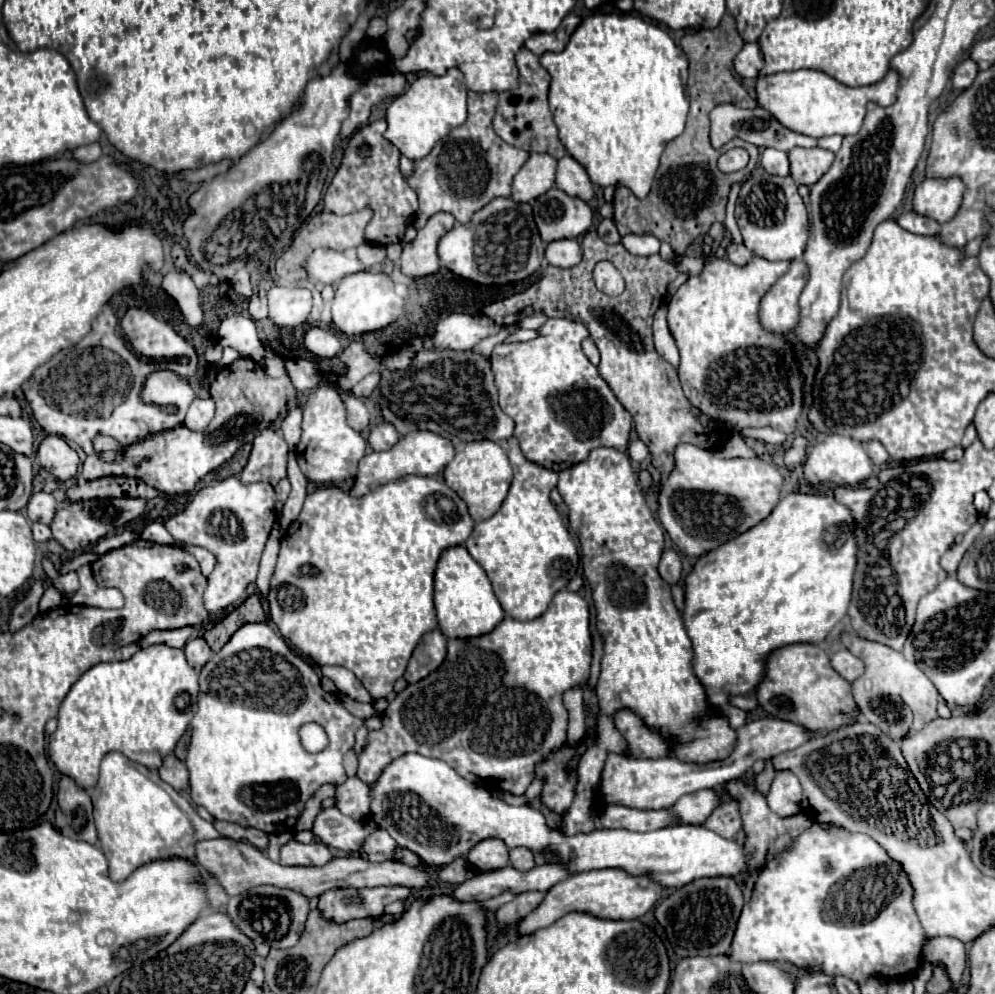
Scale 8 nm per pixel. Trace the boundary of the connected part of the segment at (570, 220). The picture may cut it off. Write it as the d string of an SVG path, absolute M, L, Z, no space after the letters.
M551 188L533 200L533 216L543 242L577 238L591 228L593 212L579 200L559 188Z

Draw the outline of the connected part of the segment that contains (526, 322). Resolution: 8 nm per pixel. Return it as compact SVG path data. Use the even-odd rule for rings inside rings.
M536 312L531 316L522 317L518 322L518 326L521 326L521 329L538 329L545 320L548 318L542 312Z

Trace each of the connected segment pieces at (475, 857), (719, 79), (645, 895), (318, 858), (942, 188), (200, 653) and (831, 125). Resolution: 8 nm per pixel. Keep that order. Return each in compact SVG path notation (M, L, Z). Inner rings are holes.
M489 838L485 842L479 842L469 854L467 854L469 864L473 864L479 872L489 872L489 870L499 870L509 864L509 848L505 842L497 838Z
M727 14L715 30L695 30L687 32L681 38L681 48L689 54L689 116L687 128L681 136L677 136L665 148L661 156L661 166L657 178L653 182L651 194L645 200L639 200L635 194L627 194L625 186L617 186L613 208L615 208L615 224L621 236L631 232L635 234L653 234L661 242L669 242L675 254L685 254L685 250L693 244L697 236L709 232L711 224L717 220L725 220L725 204L727 194L733 182L745 180L747 174L755 168L759 158L759 148L747 142L731 142L729 148L745 148L749 152L747 168L735 174L723 174L717 168L717 158L721 156L709 142L709 112L717 102L733 102L737 106L753 108L757 102L747 94L739 80L733 76L733 58L743 48L743 38L737 32L735 18Z
M609 868L609 870L589 870L581 874L573 874L563 882L557 882L547 894L545 900L517 924L517 936L533 934L539 928L551 926L557 918L563 918L569 912L585 912L595 918L605 920L635 920L649 912L663 896L663 888L649 878L633 878L623 870Z
M291 840L281 848L281 860L283 866L325 866L333 860L331 850L323 842L311 842L311 844L299 844Z
M953 176L953 178L927 178L915 188L913 210L917 210L919 214L925 214L929 218L937 218L937 222L943 224L943 222L949 222L957 214L957 210L961 208L961 202L963 202L963 194L965 194L965 182L957 176Z
M203 638L189 640L183 650L185 650L185 656L187 656L189 666L193 666L197 672L199 672L199 670L211 660L211 656L213 656L213 652L209 650L209 646L207 646L207 642L205 642Z
M819 70L779 72L771 74L769 78L759 78L755 90L759 104L765 106L789 130L811 138L823 138L831 134L845 136L845 134L857 134L861 130L869 102L875 102L877 106L885 108L897 100L899 72L889 70L881 82L861 88L845 86Z

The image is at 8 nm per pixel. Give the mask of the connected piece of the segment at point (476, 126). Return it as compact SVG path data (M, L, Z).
M469 92L469 116L463 126L451 130L429 156L415 160L415 174L407 180L419 196L419 210L413 226L421 230L425 222L437 212L449 212L459 224L467 224L471 216L487 206L493 198L509 198L513 176L527 162L529 152L509 146L493 130L493 116L499 102L497 92Z

